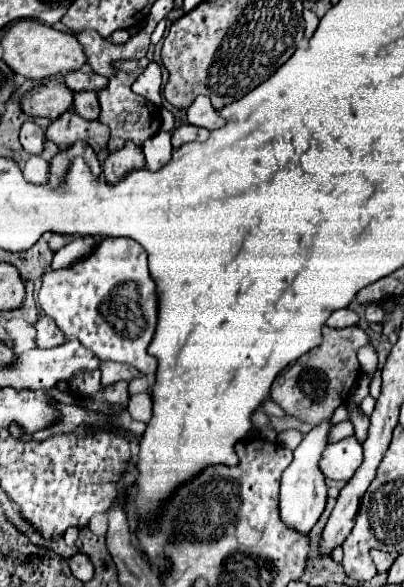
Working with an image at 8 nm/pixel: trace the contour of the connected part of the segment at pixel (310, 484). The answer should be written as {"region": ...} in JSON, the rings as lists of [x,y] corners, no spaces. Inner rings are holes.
{"region":[[[330,421],[328,423],[320,423],[316,425],[298,445],[298,449],[294,451],[294,461],[290,463],[290,467],[282,473],[282,481],[280,481],[280,519],[288,529],[294,529],[300,535],[308,535],[312,531],[312,527],[316,525],[316,521],[320,519],[324,507],[326,507],[326,483],[324,477],[320,475],[318,469],[318,461],[320,455],[324,451],[324,447],[328,445],[326,435],[330,429]]]}

